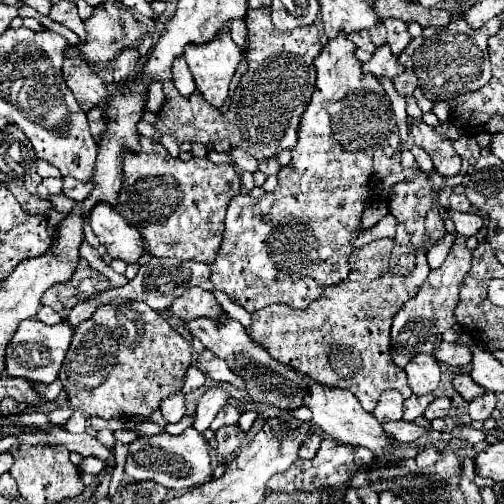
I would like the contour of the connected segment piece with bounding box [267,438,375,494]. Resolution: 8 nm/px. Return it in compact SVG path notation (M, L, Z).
M325 438L321 442L321 448L319 452L315 454L313 460L297 460L285 474L277 474L269 480L269 486L267 486L267 494L273 492L273 490L287 490L287 492L295 492L295 490L303 490L303 492L311 492L315 486L319 484L325 484L325 486L331 486L331 488L339 488L339 486L345 486L349 476L363 468L363 466L369 466L373 462L375 454L369 450L369 448L363 448L363 446L349 446L349 444L341 444L341 442L335 442L331 438Z

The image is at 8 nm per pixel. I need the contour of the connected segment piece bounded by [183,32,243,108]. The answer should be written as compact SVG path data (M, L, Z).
M221 32L217 34L217 38L213 38L213 42L209 42L209 46L185 46L185 60L187 60L187 66L195 78L195 84L197 84L197 90L205 96L205 100L215 106L215 108L221 108L227 94L229 94L229 84L231 84L231 78L241 62L241 48L231 40L231 34L229 32Z

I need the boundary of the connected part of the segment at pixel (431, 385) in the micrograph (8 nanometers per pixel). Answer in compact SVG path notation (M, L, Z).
M417 354L405 366L405 374L409 378L409 386L415 394L429 394L437 388L441 378L439 362L429 354Z

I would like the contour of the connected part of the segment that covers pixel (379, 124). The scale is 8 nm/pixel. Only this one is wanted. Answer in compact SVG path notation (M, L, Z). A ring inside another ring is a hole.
M339 34L323 46L315 58L317 86L313 98L299 122L299 140L291 150L291 162L279 170L279 186L275 192L261 198L237 194L225 218L223 244L217 260L211 264L209 280L221 292L225 292L235 304L247 312L257 312L269 304L287 304L289 308L305 308L309 302L323 294L331 284L337 284L349 274L349 254L353 242L365 232L361 228L363 212L373 198L373 152L387 144L389 134L395 130L395 114L383 86L371 76L361 72L361 60L353 54L353 46L347 34Z

